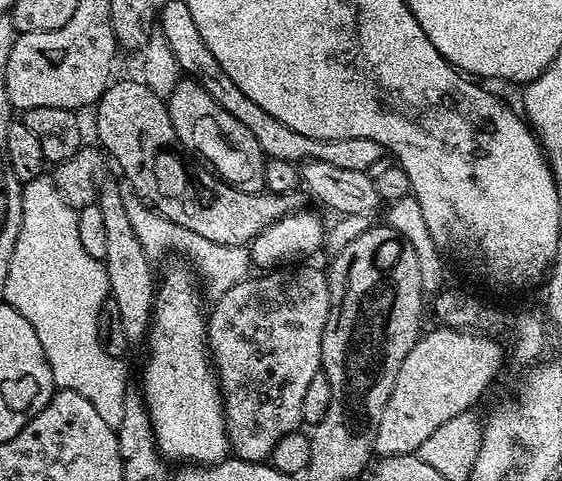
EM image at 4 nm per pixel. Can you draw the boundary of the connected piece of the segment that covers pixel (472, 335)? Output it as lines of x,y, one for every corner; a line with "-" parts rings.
434,326
428,332
419,335
416,346
412,346
412,350
408,350
408,358
404,358
404,366
400,366
400,374
396,374
396,386
392,386
388,406
384,406
384,415
376,430
374,450
379,457
417,453
418,447
428,442
428,438
432,438
432,434
436,434
436,430
448,422
448,418
471,411
502,368
502,348
492,337
486,336
490,334
445,326

